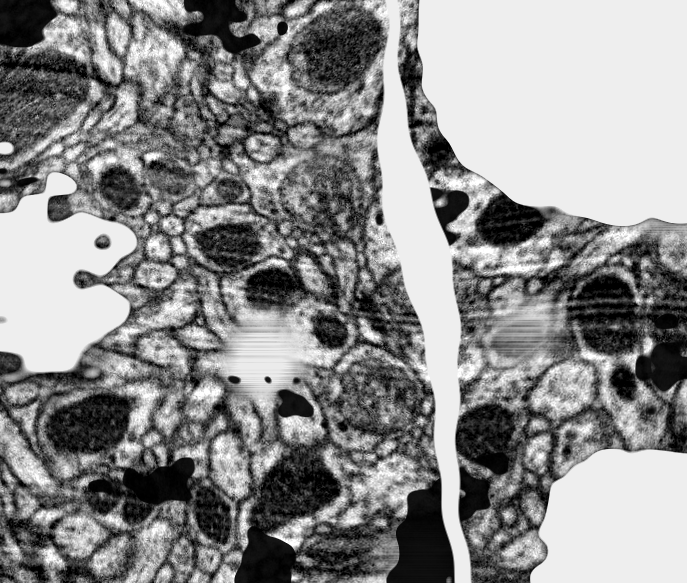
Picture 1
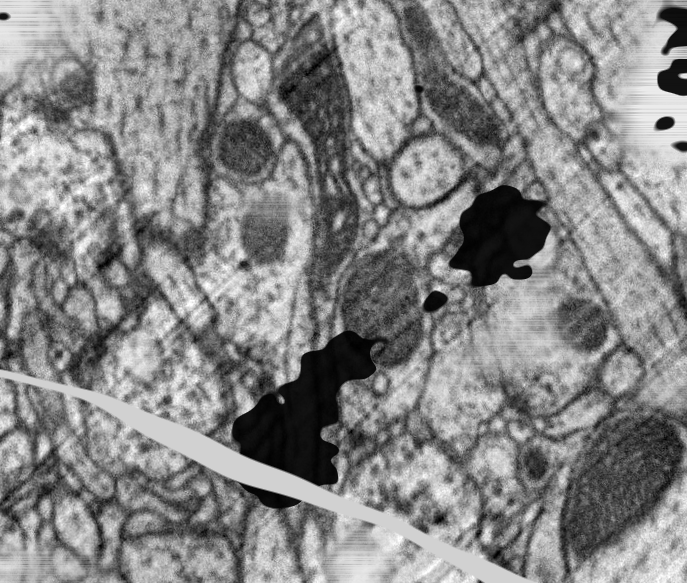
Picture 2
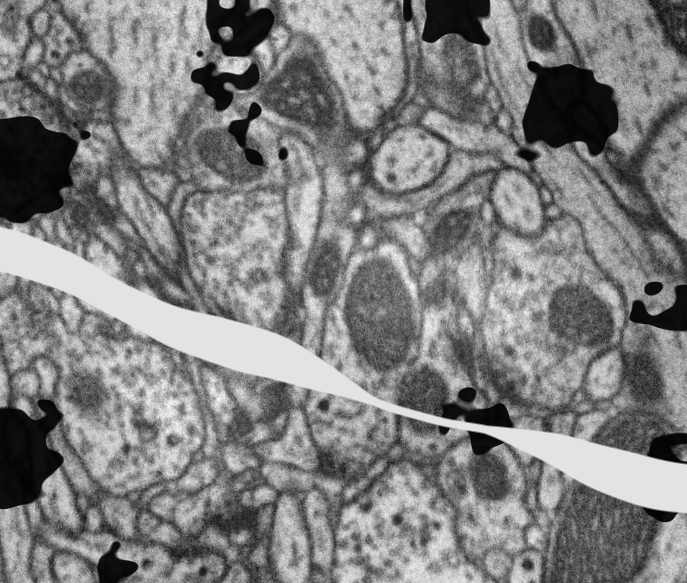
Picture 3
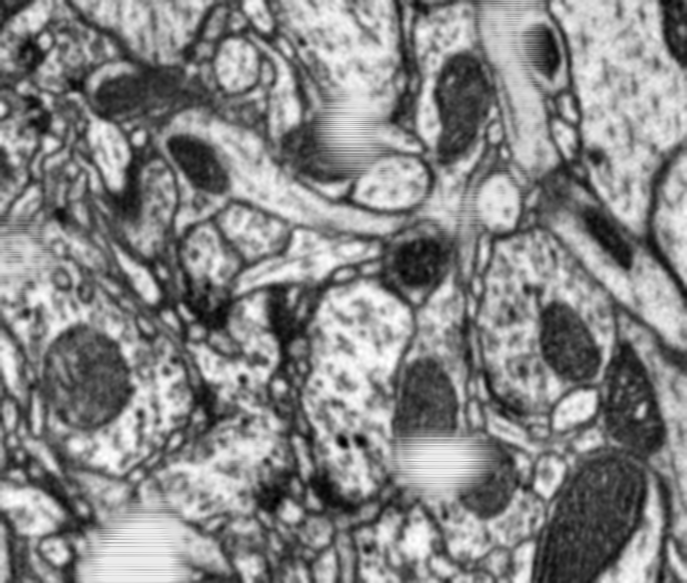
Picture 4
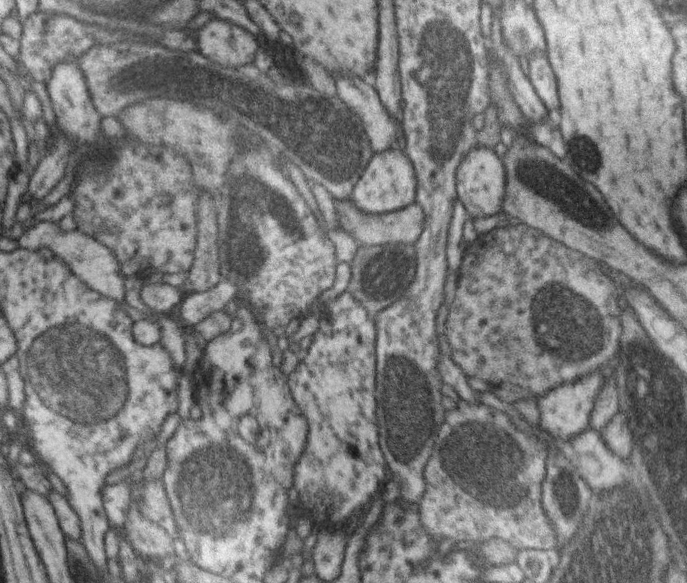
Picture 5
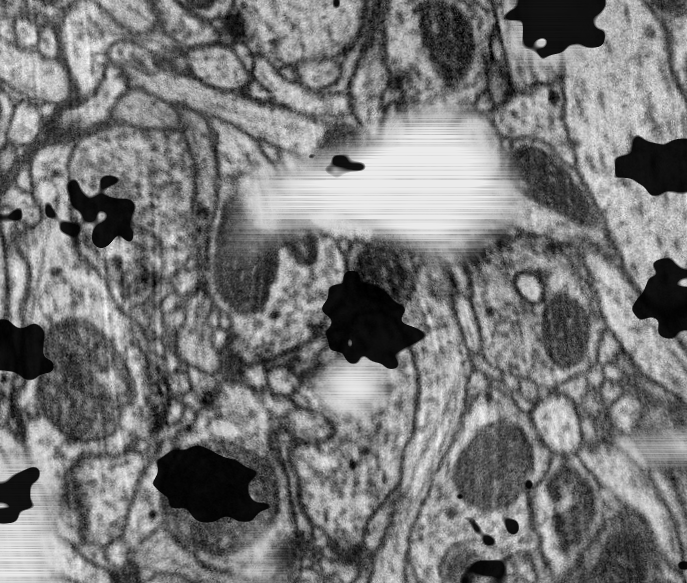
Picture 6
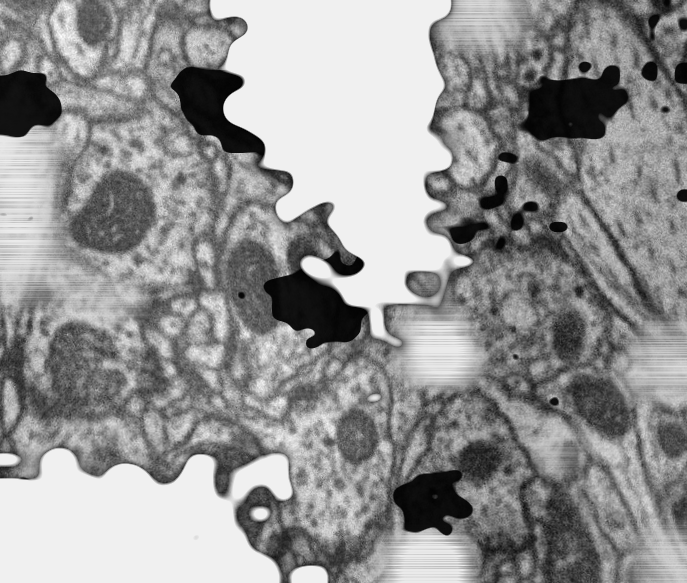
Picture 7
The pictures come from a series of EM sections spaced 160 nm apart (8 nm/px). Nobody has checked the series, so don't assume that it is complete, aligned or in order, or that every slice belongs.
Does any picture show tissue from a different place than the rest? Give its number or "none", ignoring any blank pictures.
1

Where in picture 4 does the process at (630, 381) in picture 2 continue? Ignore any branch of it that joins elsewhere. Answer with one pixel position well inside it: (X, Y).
(577, 409)

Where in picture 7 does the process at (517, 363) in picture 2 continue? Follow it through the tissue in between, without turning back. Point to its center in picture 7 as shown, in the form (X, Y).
(525, 311)

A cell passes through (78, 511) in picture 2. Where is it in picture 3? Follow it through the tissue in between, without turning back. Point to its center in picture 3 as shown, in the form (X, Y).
(56, 499)

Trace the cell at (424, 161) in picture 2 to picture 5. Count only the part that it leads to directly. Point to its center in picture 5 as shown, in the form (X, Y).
(387, 184)

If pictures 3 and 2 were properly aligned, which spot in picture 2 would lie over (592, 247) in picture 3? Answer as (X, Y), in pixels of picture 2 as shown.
(589, 259)

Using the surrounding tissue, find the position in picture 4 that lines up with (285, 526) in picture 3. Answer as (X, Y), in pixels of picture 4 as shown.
(291, 507)

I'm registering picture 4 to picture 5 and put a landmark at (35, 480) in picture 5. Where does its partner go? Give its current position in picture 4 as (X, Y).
(19, 500)

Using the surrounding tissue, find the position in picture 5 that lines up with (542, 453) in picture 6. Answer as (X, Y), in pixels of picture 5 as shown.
(536, 455)

